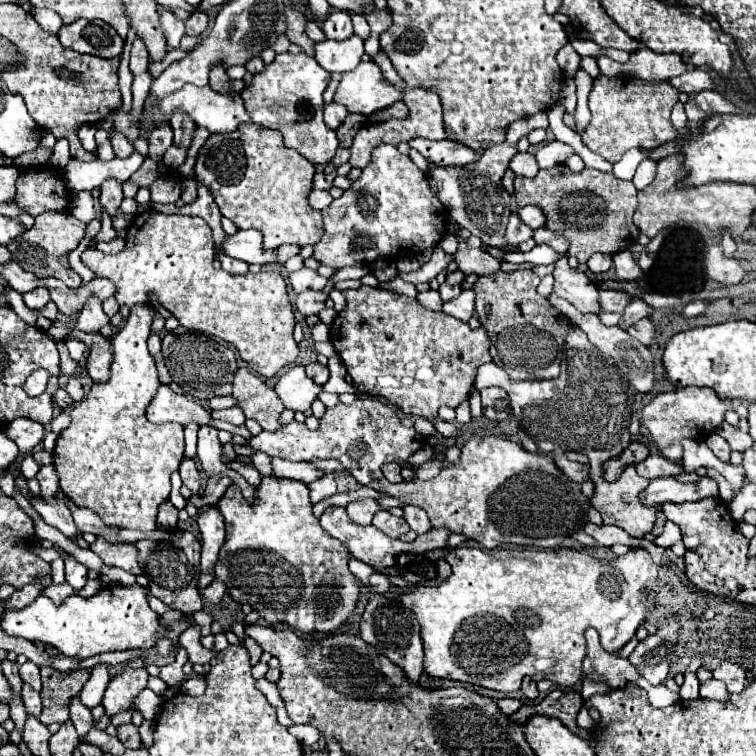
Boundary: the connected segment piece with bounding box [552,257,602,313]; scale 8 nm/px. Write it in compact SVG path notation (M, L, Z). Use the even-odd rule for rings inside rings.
M566 257L558 259L554 265L554 293L570 301L582 313L600 313L602 309L598 307L598 289L590 283L590 279L584 273L572 269Z

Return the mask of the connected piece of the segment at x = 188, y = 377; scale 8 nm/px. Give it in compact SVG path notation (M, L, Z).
M198 331L166 333L166 337L162 339L162 355L172 375L172 381L178 383L190 399L206 401L216 395L232 393L232 377L238 365L236 365L234 351L226 347L222 341L216 341Z

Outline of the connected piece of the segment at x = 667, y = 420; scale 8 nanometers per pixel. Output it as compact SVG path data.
M682 387L656 395L642 409L640 421L652 435L652 441L656 443L662 457L674 463L682 463L682 439L704 439L714 431L716 425L724 421L724 413L728 409L736 409L736 401L722 401L712 389L706 387Z

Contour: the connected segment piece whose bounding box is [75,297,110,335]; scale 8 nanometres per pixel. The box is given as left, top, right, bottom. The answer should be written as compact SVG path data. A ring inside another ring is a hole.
M94 297L94 299L90 299L90 301L84 305L82 313L78 313L75 328L82 329L82 331L94 335L94 333L98 333L104 325L108 325L108 321L110 321L110 319L108 319L106 313L102 311L102 303Z

